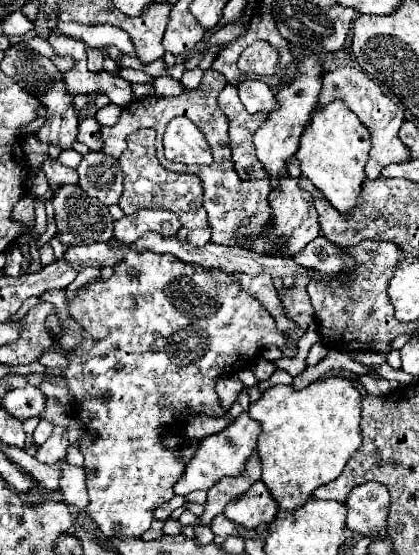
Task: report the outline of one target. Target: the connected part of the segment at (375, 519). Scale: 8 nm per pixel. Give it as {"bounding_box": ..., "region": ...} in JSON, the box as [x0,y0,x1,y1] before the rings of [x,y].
{"bounding_box":[345,483,389,537],"region":[[[367,483],[351,491],[347,499],[345,527],[363,537],[383,537],[389,509],[389,493],[383,485]]]}

